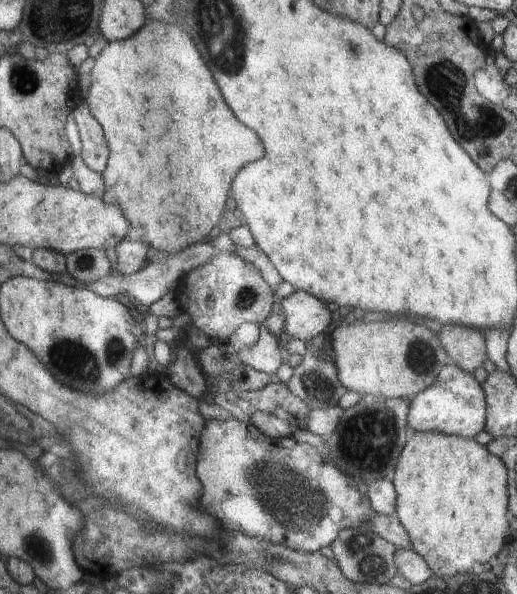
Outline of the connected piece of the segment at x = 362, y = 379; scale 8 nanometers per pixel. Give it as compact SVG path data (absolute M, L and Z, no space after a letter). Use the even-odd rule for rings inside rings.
M406 320L390 322L372 322L372 324L354 324L348 328L334 327L331 332L332 350L329 357L337 368L337 375L346 390L353 390L361 395L374 395L387 399L399 398L411 401L436 382L446 364L451 364L450 355L444 350L438 334L432 330L412 324Z

